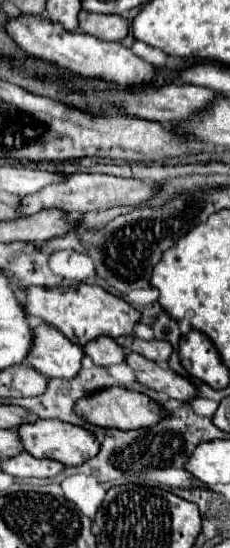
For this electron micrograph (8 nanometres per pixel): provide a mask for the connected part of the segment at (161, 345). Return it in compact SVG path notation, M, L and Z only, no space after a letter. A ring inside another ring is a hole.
M120 337L116 339L126 351L134 351L134 353L140 353L144 355L146 359L152 359L160 365L166 365L170 355L172 355L172 345L168 341L144 341L144 339L138 339L138 337Z

